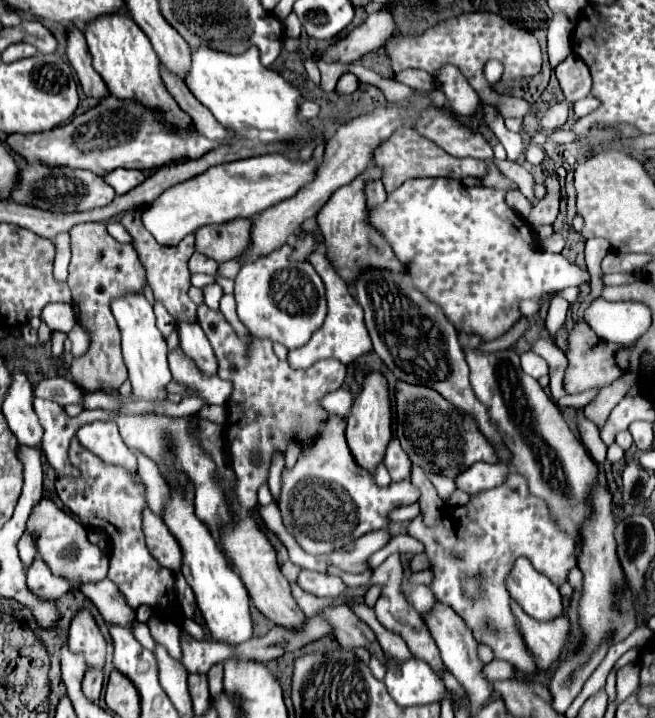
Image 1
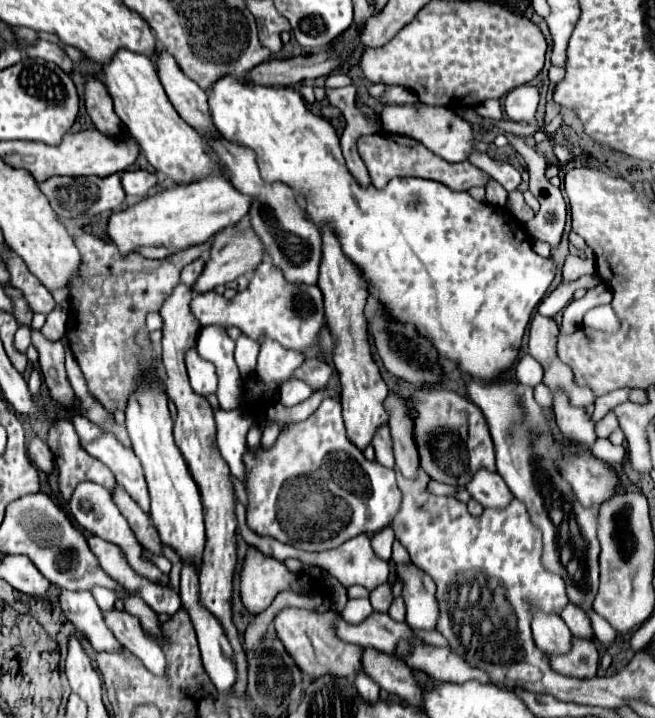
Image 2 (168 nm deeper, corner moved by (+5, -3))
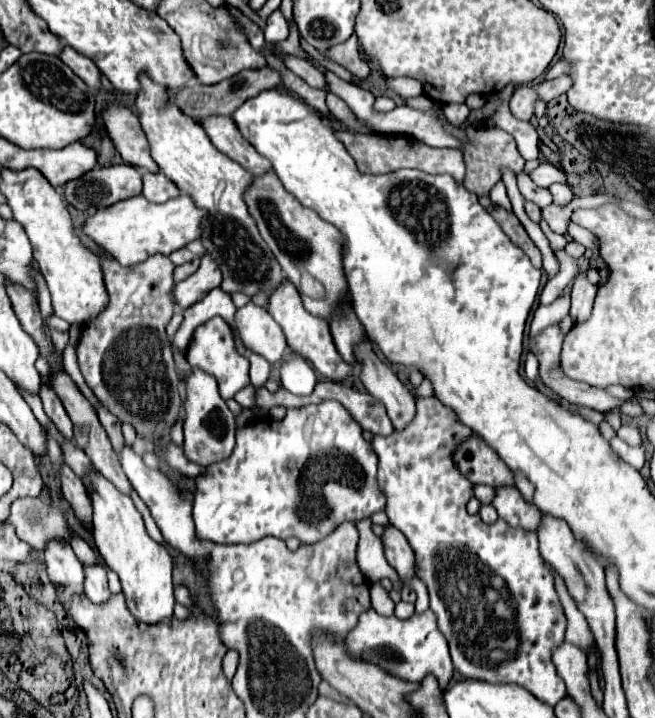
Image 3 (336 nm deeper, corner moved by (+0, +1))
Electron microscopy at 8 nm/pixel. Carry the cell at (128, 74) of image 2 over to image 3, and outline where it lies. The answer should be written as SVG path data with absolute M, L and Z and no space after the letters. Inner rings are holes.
M142 75L142 89L136 95L140 125L152 147L152 159L158 163L160 171L170 177L198 209L208 213L208 217L202 217L200 221L200 241L206 255L210 255L222 271L220 289L226 293L242 291L250 297L258 291L272 293L282 285L284 275L266 241L260 237L258 225L244 201L244 193L252 185L252 175L248 175L236 161L230 161L224 153L220 153L198 123L192 123L180 115L176 107L168 105L168 97L170 91L166 87L160 87Z

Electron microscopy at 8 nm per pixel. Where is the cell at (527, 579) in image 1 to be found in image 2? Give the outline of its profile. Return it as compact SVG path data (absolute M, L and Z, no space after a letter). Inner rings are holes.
M533 611L533 639L543 653L563 653L571 647L571 631L557 613Z

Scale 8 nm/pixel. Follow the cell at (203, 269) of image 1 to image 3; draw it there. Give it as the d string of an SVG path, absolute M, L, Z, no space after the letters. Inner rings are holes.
M196 259L196 261L190 261L190 263L184 263L184 265L180 265L180 267L176 267L176 269L174 269L174 281L178 283L178 281L188 279L192 273L196 273L198 267L200 267L200 261L198 261L198 259Z

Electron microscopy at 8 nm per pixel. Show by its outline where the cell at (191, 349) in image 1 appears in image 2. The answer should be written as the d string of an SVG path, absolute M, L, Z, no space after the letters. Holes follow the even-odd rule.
M191 347L185 353L185 363L187 363L187 373L191 379L191 387L199 395L209 395L217 391L217 373L213 363L205 361L199 357L197 349Z

